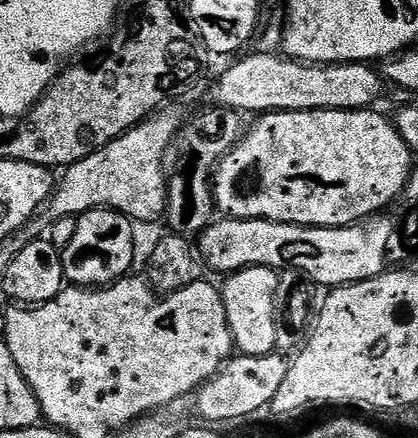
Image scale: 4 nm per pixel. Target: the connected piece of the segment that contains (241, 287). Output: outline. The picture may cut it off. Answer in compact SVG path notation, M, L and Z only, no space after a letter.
M263 266L244 267L231 273L220 289L224 300L224 312L228 312L228 324L239 355L264 356L278 350L276 344L276 288L279 271Z

